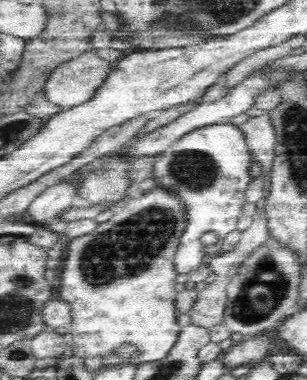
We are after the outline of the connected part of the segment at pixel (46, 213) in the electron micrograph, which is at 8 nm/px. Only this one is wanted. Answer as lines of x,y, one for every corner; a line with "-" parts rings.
56,184
40,193
17,219
36,225
47,223
52,218
60,218
64,211
75,204
74,200
74,187

